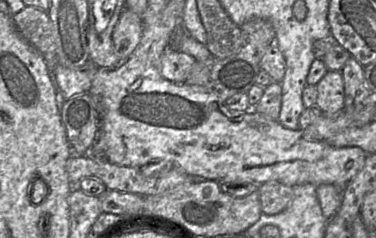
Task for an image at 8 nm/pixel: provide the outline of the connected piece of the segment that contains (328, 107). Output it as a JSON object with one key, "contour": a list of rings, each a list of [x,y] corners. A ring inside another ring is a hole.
{"contour":[[[328,71],[317,86],[315,106],[323,112],[336,115],[344,109],[344,80],[340,71]]]}

